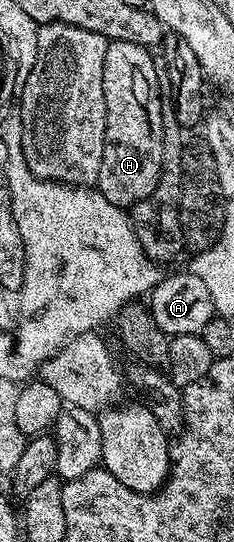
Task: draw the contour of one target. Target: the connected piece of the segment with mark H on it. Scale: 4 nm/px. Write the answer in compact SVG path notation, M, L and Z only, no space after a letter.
M110 42L107 56L103 60L103 96L107 104L107 124L105 125L105 147L99 168L96 189L100 190L111 204L122 208L132 208L139 200L147 200L159 184L161 165L165 159L165 137L163 136L163 112L161 92L163 87L155 76L154 55L146 47L134 42Z

